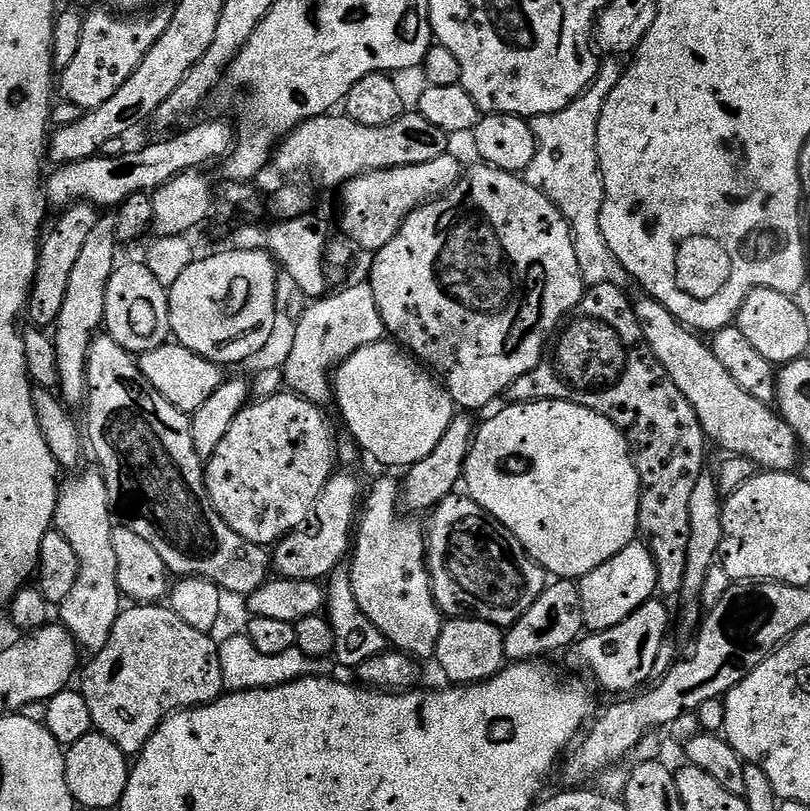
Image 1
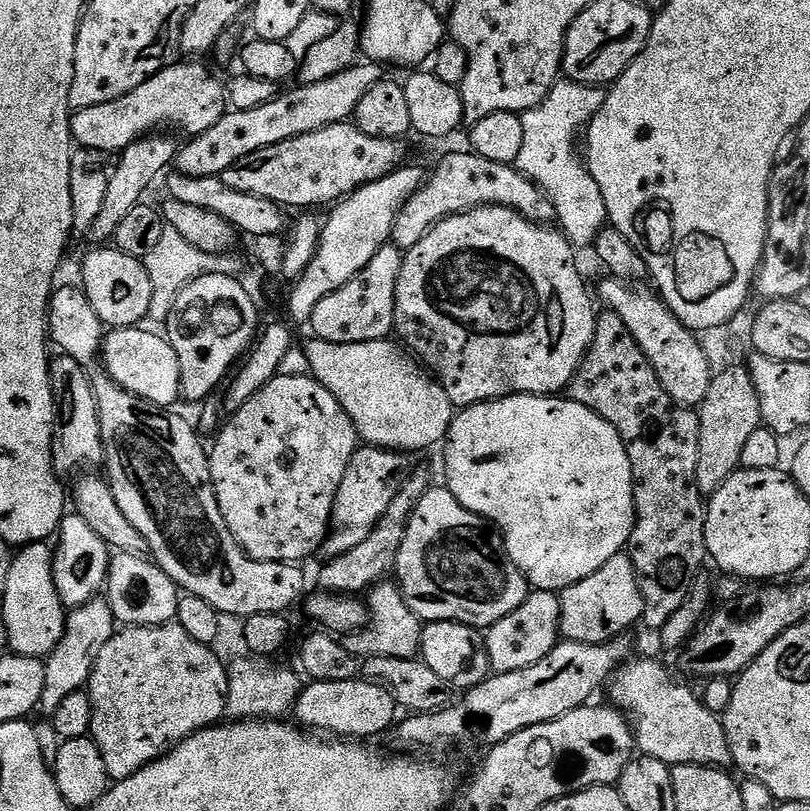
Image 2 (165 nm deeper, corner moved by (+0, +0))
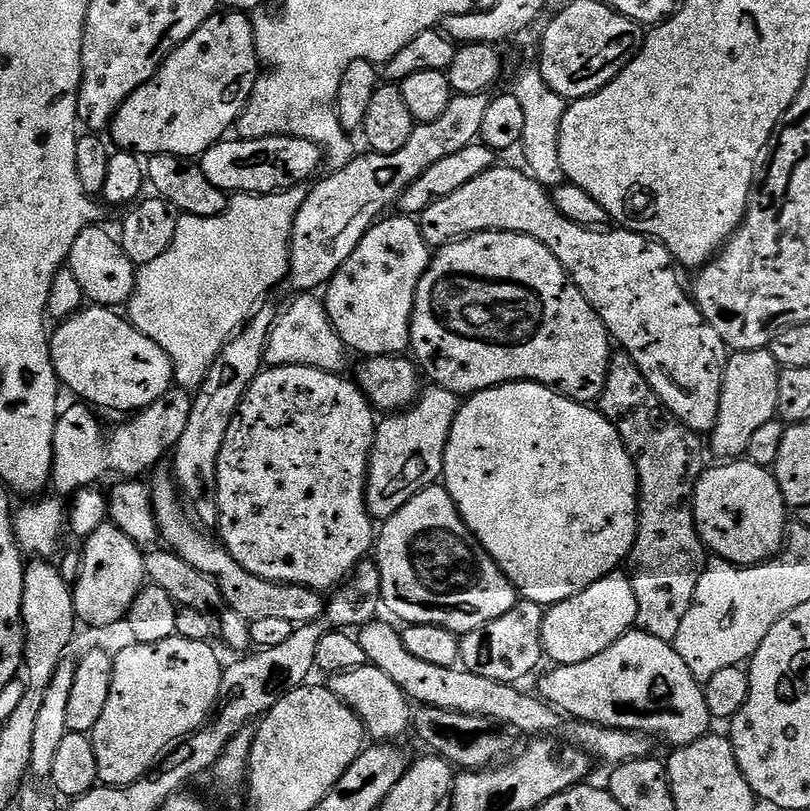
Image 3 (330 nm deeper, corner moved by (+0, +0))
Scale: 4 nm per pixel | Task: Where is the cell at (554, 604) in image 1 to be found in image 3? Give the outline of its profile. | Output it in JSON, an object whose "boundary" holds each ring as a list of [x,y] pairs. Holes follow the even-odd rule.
{"boundary":[[[520,598],[507,612],[494,622],[486,622],[473,632],[463,633],[460,641],[460,664],[467,671],[494,682],[519,685],[545,659],[542,646],[542,624],[545,605]]]}

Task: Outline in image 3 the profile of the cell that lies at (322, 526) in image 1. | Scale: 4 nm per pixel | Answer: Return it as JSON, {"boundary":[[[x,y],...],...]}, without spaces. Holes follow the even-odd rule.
{"boundary":[[[428,386],[407,410],[385,415],[377,423],[372,456],[368,459],[368,481],[364,487],[368,513],[377,521],[389,520],[414,498],[414,494],[433,487],[443,477],[448,435],[461,403],[461,397],[450,390]]]}

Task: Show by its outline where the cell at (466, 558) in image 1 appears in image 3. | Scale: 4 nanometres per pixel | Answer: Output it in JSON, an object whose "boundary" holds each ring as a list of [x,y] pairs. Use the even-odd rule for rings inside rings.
{"boundary":[[[447,488],[422,489],[381,528],[374,540],[374,559],[382,578],[380,599],[397,621],[433,624],[463,634],[502,618],[516,604],[516,587],[464,524]]]}

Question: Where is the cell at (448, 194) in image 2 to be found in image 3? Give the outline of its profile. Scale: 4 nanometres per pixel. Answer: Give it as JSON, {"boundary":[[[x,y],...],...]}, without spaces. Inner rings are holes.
{"boundary":[[[493,166],[482,174],[478,174],[476,178],[471,178],[470,182],[466,182],[464,186],[454,190],[448,197],[439,197],[432,204],[426,206],[424,212],[418,216],[418,223],[422,230],[422,238],[426,238],[428,247],[433,250],[439,250],[445,244],[452,243],[453,240],[463,240],[466,236],[473,236],[479,232],[513,232],[514,234],[522,234],[534,238],[538,242],[542,242],[542,246],[546,246],[546,250],[550,250],[550,254],[554,254],[554,258],[558,258],[558,262],[568,272],[574,283],[578,286],[578,290],[586,298],[586,302],[590,302],[590,306],[598,314],[598,318],[602,318],[602,322],[606,326],[609,337],[622,349],[627,356],[634,358],[634,366],[638,366],[638,370],[642,370],[642,378],[646,378],[646,382],[650,382],[650,386],[654,390],[654,394],[658,394],[658,398],[663,404],[673,412],[680,421],[690,430],[694,430],[698,434],[711,433],[714,422],[718,422],[718,402],[722,402],[722,378],[724,371],[728,365],[728,357],[730,350],[722,342],[722,338],[718,334],[718,330],[714,330],[714,326],[710,326],[706,322],[706,318],[698,310],[696,301],[691,295],[680,285],[681,273],[678,271],[677,265],[672,259],[670,250],[666,250],[666,246],[661,244],[659,240],[653,240],[650,236],[643,236],[640,232],[629,232],[626,228],[612,226],[605,230],[603,227],[587,228],[578,222],[570,222],[570,218],[566,218],[558,210],[558,206],[554,206],[552,201],[552,192],[545,188],[543,184],[539,184],[531,174],[516,168],[500,168]]]}

